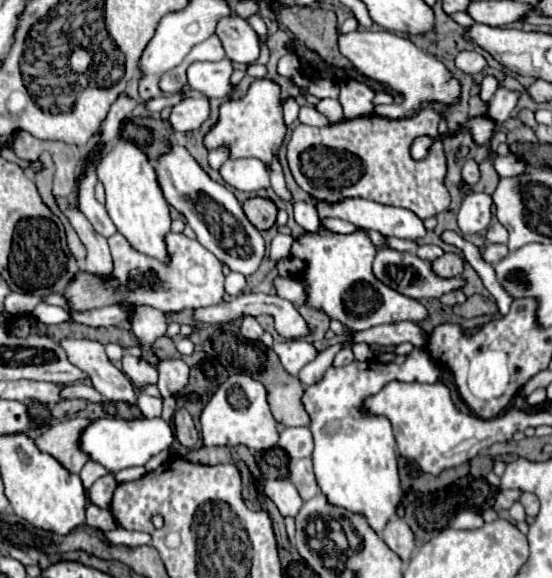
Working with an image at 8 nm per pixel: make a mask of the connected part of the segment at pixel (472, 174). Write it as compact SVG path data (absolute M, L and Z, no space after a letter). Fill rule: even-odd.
M467 159L463 165L463 181L467 181L469 185L475 185L479 181L479 165L473 159Z

